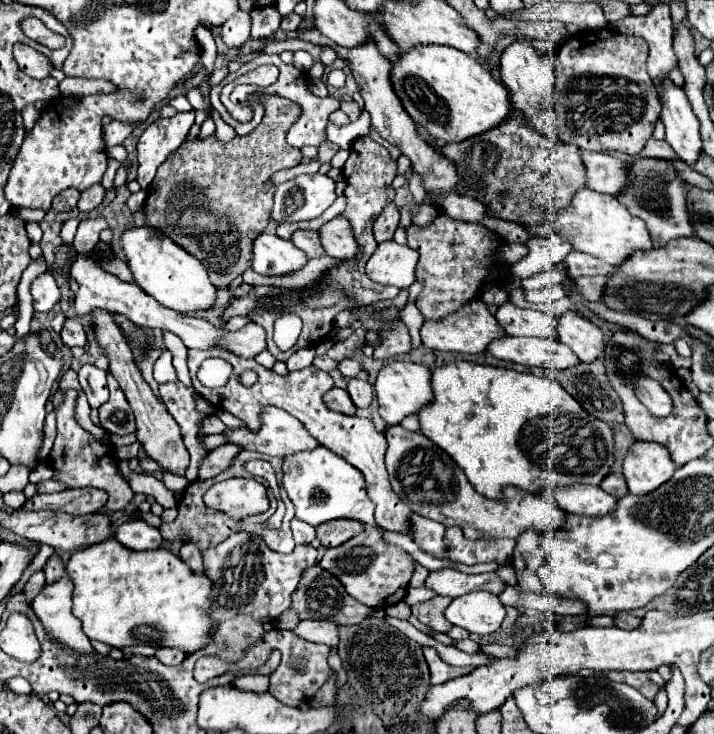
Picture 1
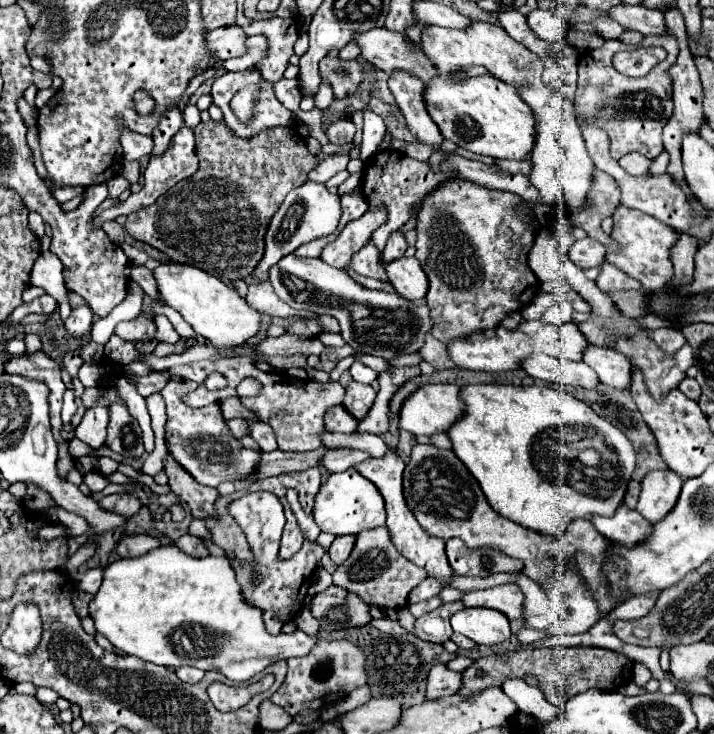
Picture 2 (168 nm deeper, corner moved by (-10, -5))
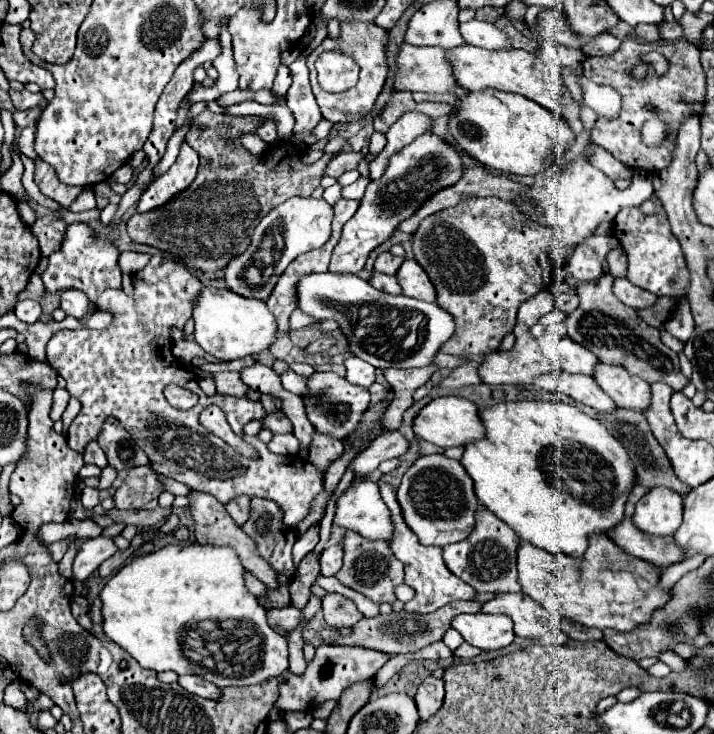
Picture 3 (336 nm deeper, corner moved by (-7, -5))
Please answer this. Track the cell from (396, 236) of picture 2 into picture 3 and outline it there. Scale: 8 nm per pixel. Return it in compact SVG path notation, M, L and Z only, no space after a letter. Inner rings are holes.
M382 252L374 262L374 270L384 272L384 274L396 274L396 270L400 268L402 262L404 262L404 258L396 258L390 252Z

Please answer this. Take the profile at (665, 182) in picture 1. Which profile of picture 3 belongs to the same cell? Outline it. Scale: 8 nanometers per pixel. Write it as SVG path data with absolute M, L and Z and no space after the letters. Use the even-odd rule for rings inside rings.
M678 298L678 308L674 312L674 316L664 324L664 330L668 330L674 338L678 338L682 344L688 342L692 330L694 330L694 320L692 320L692 314L690 314L690 308L688 308L688 298Z

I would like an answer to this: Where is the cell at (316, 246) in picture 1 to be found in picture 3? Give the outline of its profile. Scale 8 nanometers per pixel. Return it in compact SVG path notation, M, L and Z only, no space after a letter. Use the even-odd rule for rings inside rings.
M432 132L418 136L412 144L394 152L382 178L370 180L370 184L366 186L366 194L360 200L358 212L346 222L340 244L332 252L330 272L358 274L364 268L368 254L376 246L390 240L396 228L404 220L408 220L408 216L412 216L412 212L416 212L416 208L420 208L420 204L424 204L424 200L428 200L432 192L440 192L440 188L450 188L452 184L456 184L456 180L460 180L462 174L464 166L460 152Z

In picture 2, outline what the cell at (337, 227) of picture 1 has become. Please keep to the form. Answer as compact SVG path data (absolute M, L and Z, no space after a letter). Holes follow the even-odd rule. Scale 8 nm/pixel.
M369 242L359 252L355 252L355 256L351 258L349 268L363 274L363 276L371 276L371 278L377 278L381 282L387 282L387 274L377 260L379 260L379 252L377 252L375 244Z

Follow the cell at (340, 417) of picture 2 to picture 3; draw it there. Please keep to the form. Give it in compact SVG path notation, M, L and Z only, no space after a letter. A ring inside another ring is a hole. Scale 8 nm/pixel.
M314 432L314 440L310 446L310 456L308 462L320 468L320 472L326 474L328 466L342 454L344 446L340 440L332 440L330 436L324 436L320 432Z

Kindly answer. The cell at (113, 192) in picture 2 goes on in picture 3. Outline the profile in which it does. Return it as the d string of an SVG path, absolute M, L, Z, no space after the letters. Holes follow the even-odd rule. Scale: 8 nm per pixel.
M126 164L126 166L118 168L110 178L112 178L112 180L116 180L116 182L120 182L120 184L128 184L128 182L132 180L132 176L134 176L134 168Z

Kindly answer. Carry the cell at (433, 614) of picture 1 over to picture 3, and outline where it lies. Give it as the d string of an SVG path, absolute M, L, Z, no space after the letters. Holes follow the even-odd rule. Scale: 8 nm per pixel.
M452 602L452 604L446 604L444 608L438 608L432 614L424 614L424 616L414 616L414 614L404 614L402 616L402 612L378 614L374 618L362 618L352 628L352 634L340 636L332 644L360 646L360 648L378 650L378 652L384 652L384 654L408 654L408 652L416 652L416 650L420 650L428 644L434 644L434 642L442 640L444 632L452 626L454 616L458 616L458 614L478 614L478 612L482 612L480 602Z

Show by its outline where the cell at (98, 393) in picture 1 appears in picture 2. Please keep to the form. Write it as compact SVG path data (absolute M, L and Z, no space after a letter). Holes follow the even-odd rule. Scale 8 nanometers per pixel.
M99 398L99 404L95 408L89 408L81 420L81 424L75 428L75 436L89 444L91 448L99 448L105 442L105 428L109 420L109 404L105 398Z

